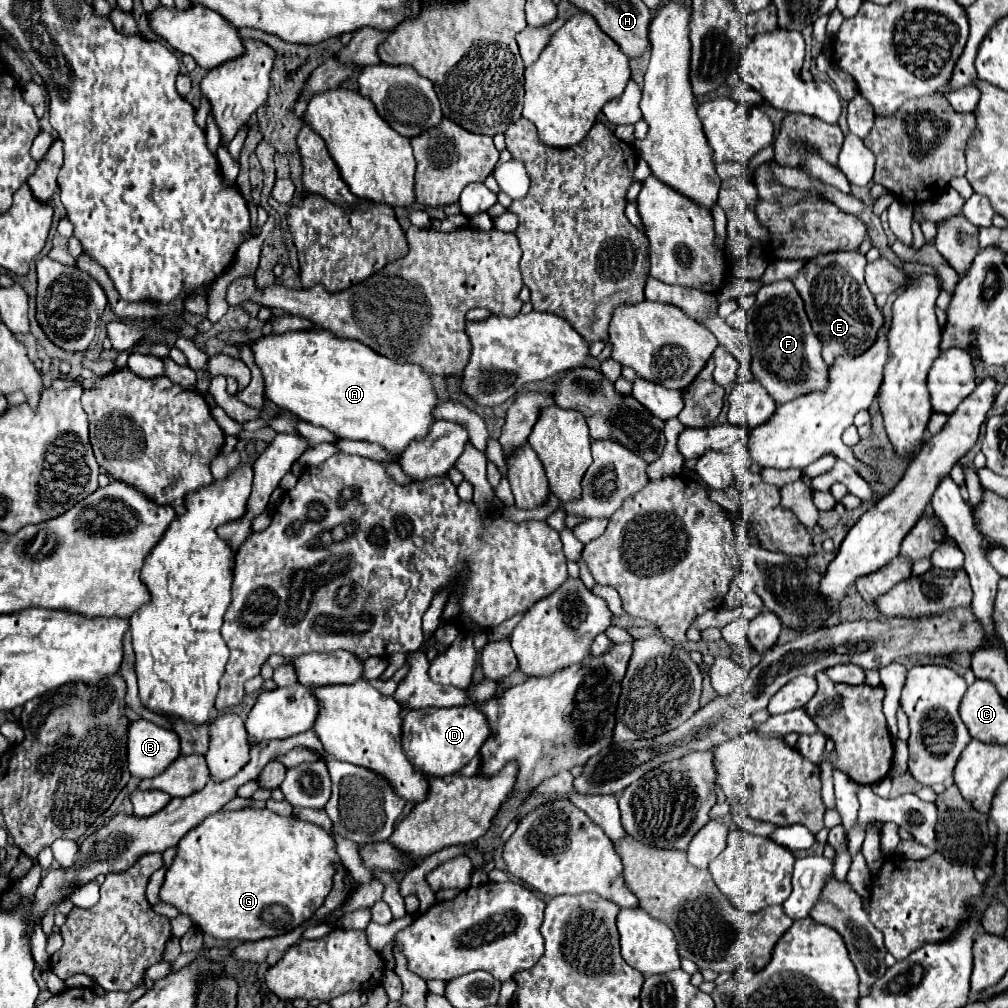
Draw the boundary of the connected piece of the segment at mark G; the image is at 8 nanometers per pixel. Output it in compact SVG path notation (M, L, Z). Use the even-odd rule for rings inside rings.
M268 808L216 812L188 832L172 866L166 872L160 898L188 914L204 934L220 940L262 940L288 934L308 922L332 890L336 864L340 862L332 836L316 824L300 818L284 818Z

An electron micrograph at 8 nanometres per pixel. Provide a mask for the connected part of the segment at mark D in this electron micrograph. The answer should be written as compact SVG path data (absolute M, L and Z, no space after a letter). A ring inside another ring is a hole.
M472 704L438 708L436 724L430 718L430 710L424 712L408 712L402 722L402 744L404 752L426 776L446 776L462 770L482 748L482 744L490 736L490 724L484 712Z

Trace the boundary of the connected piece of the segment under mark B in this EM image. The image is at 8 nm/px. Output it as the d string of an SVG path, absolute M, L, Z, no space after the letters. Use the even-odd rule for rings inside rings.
M148 720L128 728L128 768L136 778L154 778L180 756L180 738L174 730Z

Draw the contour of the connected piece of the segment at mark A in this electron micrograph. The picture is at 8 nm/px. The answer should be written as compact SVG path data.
M312 328L312 330L300 330L300 332L284 332L284 334L268 334L268 336L262 336L258 340L254 340L252 344L248 342L250 350L254 352L254 362L256 366L260 368L262 376L264 376L264 396L274 402L280 410L286 410L286 412L292 412L294 416L298 416L300 420L312 424L312 426L322 426L330 432L334 432L336 436L340 438L348 438L348 440L368 440L368 442L376 442L380 444L382 448L386 448L390 454L400 454L408 442L424 436L424 432L428 432L428 428L432 426L434 418L432 418L432 410L436 408L438 400L436 400L436 394L432 390L432 382L430 382L430 376L420 368L420 366L414 366L414 364L394 364L394 360L388 360L386 356L378 356L378 352L372 352L366 344L360 344L358 340L348 340L348 338L338 338L334 336L330 330L324 330L324 328Z

